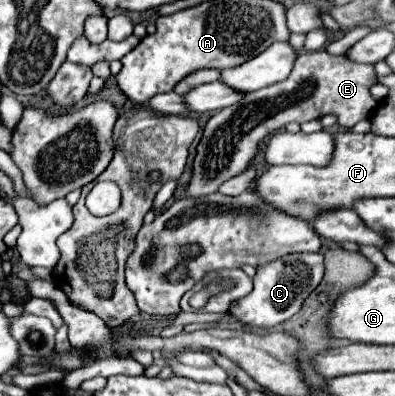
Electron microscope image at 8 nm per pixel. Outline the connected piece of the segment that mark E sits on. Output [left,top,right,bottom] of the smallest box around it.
[189,50,377,196]

